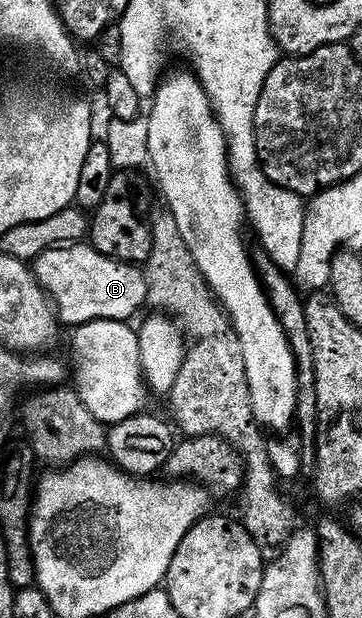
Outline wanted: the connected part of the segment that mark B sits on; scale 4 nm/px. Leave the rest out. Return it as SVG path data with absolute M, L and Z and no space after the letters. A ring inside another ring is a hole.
M90 245L54 247L33 261L33 270L58 318L71 329L102 319L127 323L142 307L148 306L146 274L138 266L105 257Z

